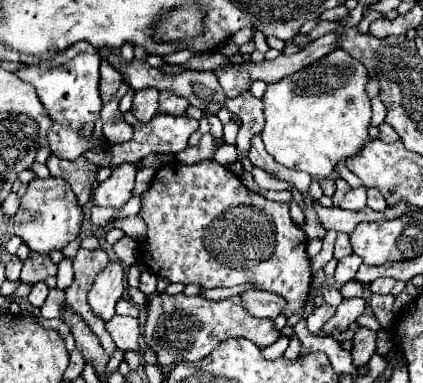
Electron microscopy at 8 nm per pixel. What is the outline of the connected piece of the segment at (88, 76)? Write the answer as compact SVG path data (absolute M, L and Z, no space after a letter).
M76 43L48 61L42 61L38 65L24 65L16 71L22 81L34 85L40 103L50 115L52 127L48 131L48 145L50 151L60 159L74 161L84 151L94 149L92 137L80 137L80 129L86 123L94 123L96 119L100 119L102 99L98 93L98 67L100 57L96 47L92 47L90 43Z

